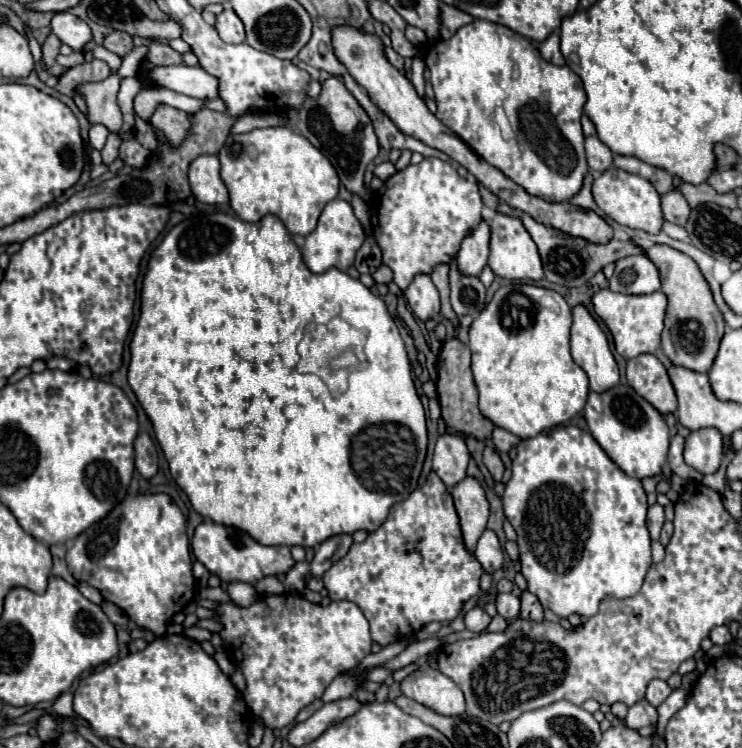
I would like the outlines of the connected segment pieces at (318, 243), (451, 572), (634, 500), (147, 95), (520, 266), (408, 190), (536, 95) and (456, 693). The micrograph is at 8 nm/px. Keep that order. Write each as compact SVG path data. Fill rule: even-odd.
M334 199L324 207L316 229L306 237L306 245L302 247L304 263L314 273L322 273L328 267L346 271L354 263L354 255L360 249L360 245L364 243L364 239L366 239L366 233L352 211L352 205L344 199Z
M430 473L428 481L418 491L390 509L388 519L380 525L378 531L370 533L368 539L360 545L352 543L346 557L334 563L324 573L322 581L332 601L346 599L362 609L370 623L372 641L384 647L392 641L398 641L400 637L410 639L426 623L456 619L462 611L462 605L480 593L480 575L480 563L476 563L474 553L464 545L460 519L450 489L436 473Z
M564 425L564 427L552 427L542 431L540 435L532 439L524 439L518 445L518 455L512 461L512 477L506 483L506 491L502 495L504 503L504 513L506 519L512 523L512 527L518 533L518 549L520 549L520 563L522 563L522 575L528 581L528 591L538 597L544 609L554 611L558 617L570 617L572 613L580 615L582 619L588 619L600 611L600 603L608 597L614 599L628 599L636 595L644 583L644 575L648 573L652 565L652 541L646 529L646 511L648 511L648 501L646 501L646 491L642 487L642 481L636 477L626 475L610 457L608 453L598 445L598 441L586 431L576 425Z
M142 89L134 99L134 111L136 111L136 115L140 119L144 119L148 123L148 119L152 117L152 111L160 103L182 109L186 113L194 113L194 111L198 111L202 107L208 107L208 109L214 109L214 111L226 111L224 101L220 97L212 99L212 101L200 101L200 99L192 99L192 97L174 93L170 89Z
M496 213L492 219L492 225L490 225L490 231L492 231L492 235L490 235L488 265L496 275L500 275L504 279L532 279L532 281L538 281L544 277L538 247L532 241L532 237L528 235L520 217Z
M428 157L422 163L408 165L406 169L386 179L384 185L376 193L372 193L368 209L374 239L382 249L382 263L392 269L394 283L404 291L416 273L430 273L436 263L448 263L458 253L460 241L466 237L468 229L482 219L482 197L478 185L470 179L460 177L450 163Z
M474 19L472 23L460 27L450 39L440 39L424 51L426 67L430 69L430 83L436 99L436 117L450 127L468 147L472 147L484 161L500 169L514 183L524 187L530 195L542 197L546 201L568 201L582 187L582 179L588 171L584 149L585 136L582 135L580 117L586 105L586 93L582 79L568 67L558 67L542 59L536 43L514 33L508 27ZM494 107L504 107L512 129L518 133L518 141L524 145L520 149L518 141L504 141L500 137L500 127L488 119Z
M420 667L408 675L402 683L402 693L440 715L462 715L464 713L464 695L452 679L442 675L436 669Z

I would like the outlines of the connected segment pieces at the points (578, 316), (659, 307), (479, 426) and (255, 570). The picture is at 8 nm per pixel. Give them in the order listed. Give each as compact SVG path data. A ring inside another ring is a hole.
M574 305L572 307L574 321L572 321L572 331L570 331L570 347L572 347L572 357L574 361L586 371L590 379L590 389L596 393L602 393L610 387L614 387L620 379L618 375L618 365L614 361L614 355L610 351L610 343L598 321L592 317L592 313L584 305Z
M602 289L600 293L594 295L592 303L596 313L604 319L604 323L612 331L616 351L624 359L632 359L642 353L660 351L660 335L664 329L664 315L668 307L668 299L662 291L650 295L624 295L624 293L614 293L610 289Z
M458 339L446 341L442 345L440 359L438 359L438 399L440 399L442 417L450 433L454 435L468 433L476 439L488 439L492 435L494 423L486 419L478 409L478 391L476 391L472 371L470 371L470 349Z
M204 521L196 527L192 537L192 551L196 559L214 575L218 575L224 583L230 581L246 581L256 583L266 575L284 575L292 569L294 561L288 547L266 547L254 541L248 533L218 525L212 521Z

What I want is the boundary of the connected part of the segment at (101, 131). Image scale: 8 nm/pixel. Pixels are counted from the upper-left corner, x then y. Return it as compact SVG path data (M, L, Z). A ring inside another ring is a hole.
M92 125L90 127L90 145L100 151L104 147L108 135L110 135L110 131L104 125Z

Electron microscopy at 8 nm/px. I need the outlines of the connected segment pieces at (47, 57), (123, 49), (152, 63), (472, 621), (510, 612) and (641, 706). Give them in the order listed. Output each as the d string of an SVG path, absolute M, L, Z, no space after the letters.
M50 35L50 37L44 41L44 45L42 45L42 63L44 63L46 69L48 69L52 75L56 75L56 77L60 77L60 75L66 71L66 67L62 67L62 65L56 63L58 49L60 49L60 39L56 39L56 37L52 37L52 35Z
M112 31L104 37L104 45L108 51L120 55L120 57L126 57L132 49L134 49L134 41L132 41L132 35L124 33L124 31Z
M152 41L148 45L148 53L136 73L140 81L148 81L152 67L168 67L168 65L184 65L182 55L174 51L166 41Z
M474 607L472 611L466 613L466 629L472 631L472 633L482 633L486 631L486 627L490 625L490 615L480 609L480 607Z
M500 593L496 597L496 609L504 619L514 621L520 615L520 597L514 593Z
M640 699L638 703L634 703L628 709L626 721L624 721L630 729L640 729L640 727L656 727L658 723L658 711L656 707L652 707L646 699Z

